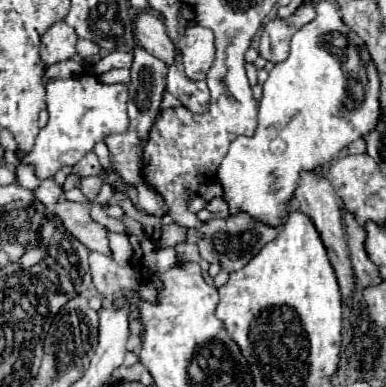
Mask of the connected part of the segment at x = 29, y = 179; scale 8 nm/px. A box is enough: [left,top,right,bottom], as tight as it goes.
[16,165,40,189]

